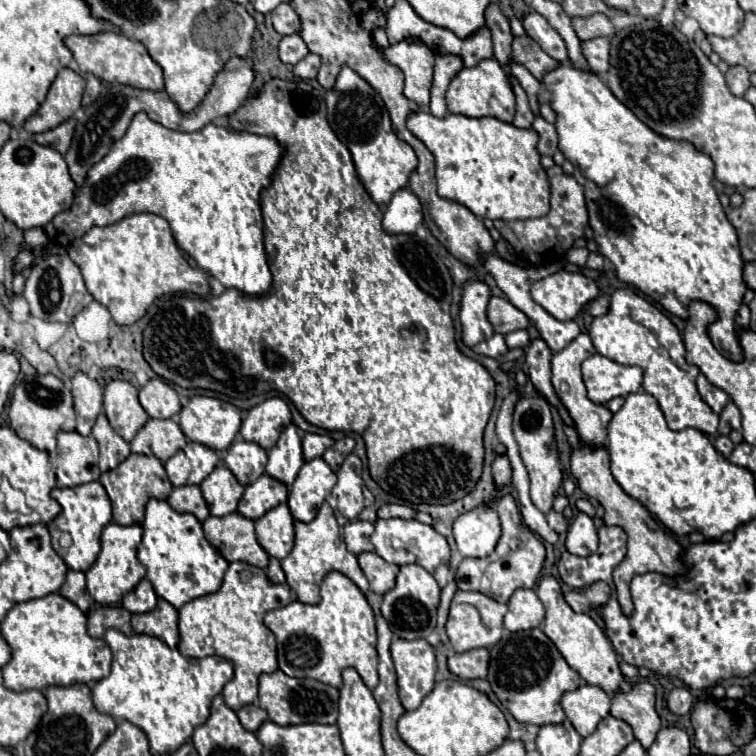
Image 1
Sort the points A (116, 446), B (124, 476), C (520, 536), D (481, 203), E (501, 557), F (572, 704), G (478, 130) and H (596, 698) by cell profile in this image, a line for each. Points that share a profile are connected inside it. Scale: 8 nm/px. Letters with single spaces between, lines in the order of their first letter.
A
B
C E
D G
F H

